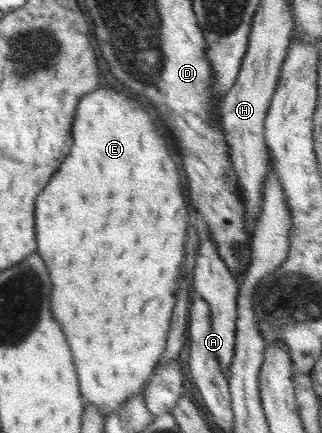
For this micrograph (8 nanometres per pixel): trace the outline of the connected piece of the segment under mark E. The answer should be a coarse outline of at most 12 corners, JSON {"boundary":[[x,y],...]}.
{"boundary":[[79,101],[35,202],[80,393],[105,417],[166,348],[187,197],[165,133]]}

